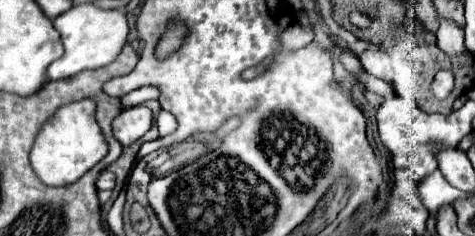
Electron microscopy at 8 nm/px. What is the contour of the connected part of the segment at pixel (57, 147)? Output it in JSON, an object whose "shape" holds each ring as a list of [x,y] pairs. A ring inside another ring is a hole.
{"shape":[[[83,99],[77,103],[61,105],[55,115],[51,115],[41,131],[35,137],[31,149],[31,167],[37,177],[51,187],[75,183],[83,173],[87,173],[95,163],[98,163],[108,152],[108,145],[101,129],[95,121],[95,103],[91,99]]]}

